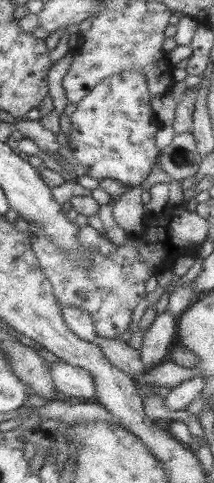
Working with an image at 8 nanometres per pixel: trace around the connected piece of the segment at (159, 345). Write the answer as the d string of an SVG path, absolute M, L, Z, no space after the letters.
M163 311L156 315L145 331L140 346L139 360L145 368L155 367L164 362L174 344L177 321L170 313Z

